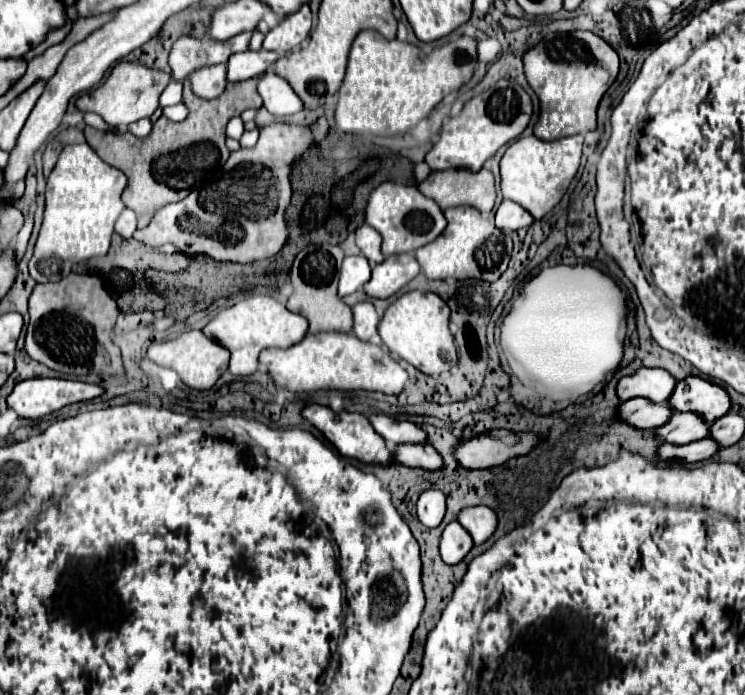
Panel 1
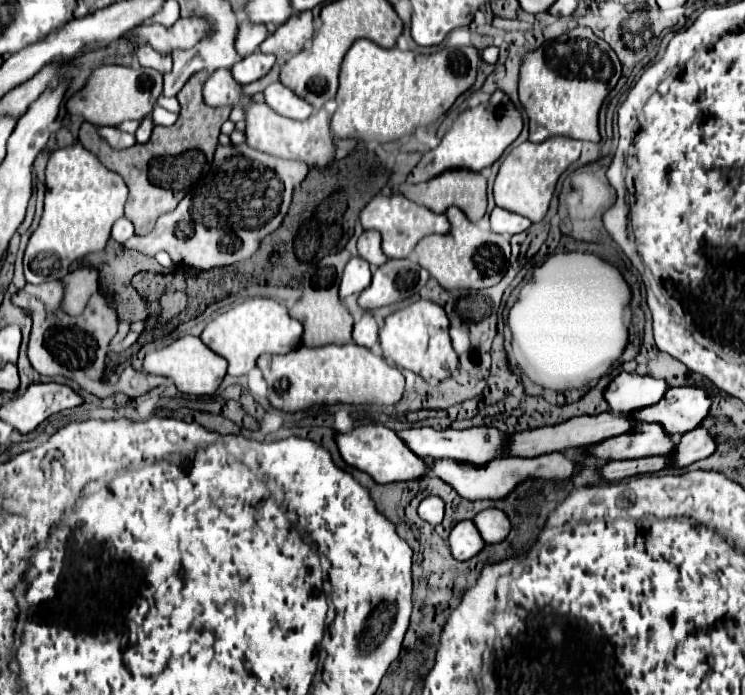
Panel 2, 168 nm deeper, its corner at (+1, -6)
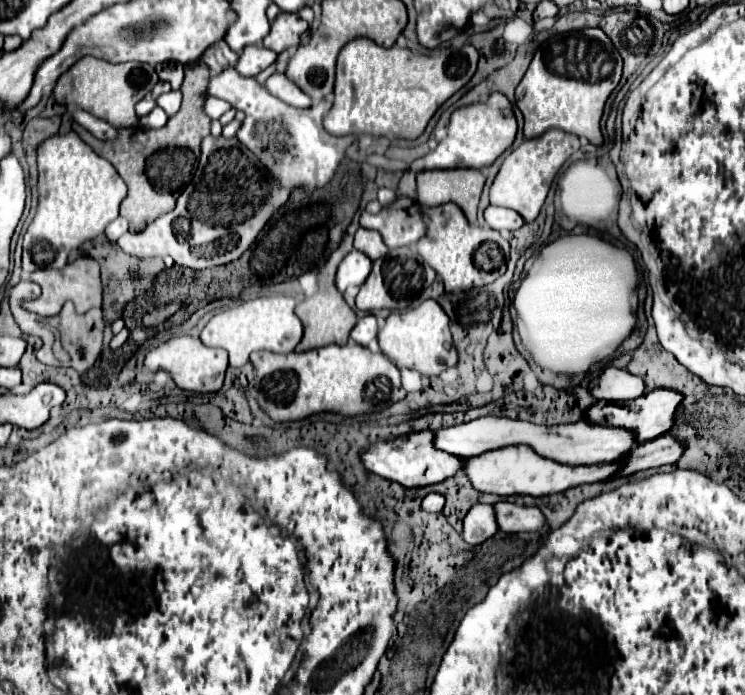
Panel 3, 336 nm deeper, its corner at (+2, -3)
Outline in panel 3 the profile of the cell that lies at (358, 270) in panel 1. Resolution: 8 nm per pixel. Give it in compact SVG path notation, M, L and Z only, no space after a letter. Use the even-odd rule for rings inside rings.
M352 250L338 266L336 274L336 286L340 292L344 292L348 286L362 286L370 274L372 262L362 252Z

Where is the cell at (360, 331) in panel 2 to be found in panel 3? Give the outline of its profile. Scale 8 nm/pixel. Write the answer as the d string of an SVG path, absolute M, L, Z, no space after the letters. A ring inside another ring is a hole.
M374 314L362 316L356 322L356 326L352 328L352 334L350 336L352 336L354 342L358 342L362 346L368 346L368 342L378 336L378 320L376 320L376 316Z

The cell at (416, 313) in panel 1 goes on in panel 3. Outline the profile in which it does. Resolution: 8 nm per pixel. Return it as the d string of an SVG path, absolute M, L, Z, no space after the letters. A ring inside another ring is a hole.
M426 300L418 308L408 312L392 312L382 330L378 332L380 350L388 356L398 368L414 368L422 376L440 376L444 370L452 368L458 362L456 348L450 336L450 318L444 314L436 300Z

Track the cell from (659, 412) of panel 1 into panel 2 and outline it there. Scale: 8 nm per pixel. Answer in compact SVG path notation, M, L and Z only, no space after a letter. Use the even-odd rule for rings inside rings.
M601 413L601 415L583 415L583 417L573 417L561 425L553 427L539 427L523 433L511 435L511 447L507 455L523 455L523 457L537 457L541 453L551 453L551 451L563 451L563 449L579 449L591 443L599 443L601 439L621 435L623 431L629 431L631 419L627 415L613 415L613 413Z

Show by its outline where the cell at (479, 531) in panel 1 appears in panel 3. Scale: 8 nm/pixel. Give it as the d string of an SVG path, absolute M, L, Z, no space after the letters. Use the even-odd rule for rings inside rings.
M498 502L494 504L494 516L500 532L536 532L544 526L544 516L534 506Z

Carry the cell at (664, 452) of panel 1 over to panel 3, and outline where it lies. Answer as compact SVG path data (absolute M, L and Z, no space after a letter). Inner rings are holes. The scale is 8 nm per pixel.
M510 446L500 448L494 452L484 452L482 456L474 456L464 462L462 472L468 476L474 490L482 494L498 494L498 496L512 496L512 494L530 494L530 496L548 496L556 492L564 492L574 486L604 482L616 476L622 470L622 464L590 464L590 466L566 466L554 460L546 460L538 456L530 446Z

